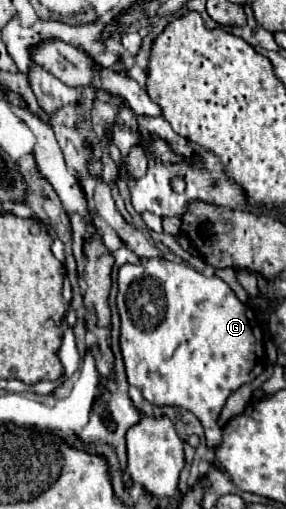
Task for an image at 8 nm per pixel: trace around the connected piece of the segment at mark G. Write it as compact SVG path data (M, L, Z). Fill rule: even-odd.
M152 258L148 260L146 264L140 262L140 264L124 264L120 268L120 274L118 274L118 312L120 312L120 320L122 320L122 334L120 334L120 348L122 348L122 358L124 358L124 366L126 366L126 374L128 374L128 382L132 386L136 386L144 398L154 404L154 406L178 406L178 408L186 408L190 410L204 426L204 434L206 438L206 446L210 450L214 450L216 446L220 446L220 438L222 438L222 428L218 426L218 416L226 404L226 398L236 392L242 384L250 384L266 366L266 352L264 352L264 340L262 340L262 324L260 320L256 320L256 314L252 308L248 308L246 304L242 304L236 294L232 292L232 288L222 280L218 278L216 274L214 276L206 276L198 270L194 270L192 266L188 264L174 264L174 262L166 262L162 258ZM176 352L180 354L178 360L184 360L186 354L190 352L190 360L188 362L178 362L176 360Z

